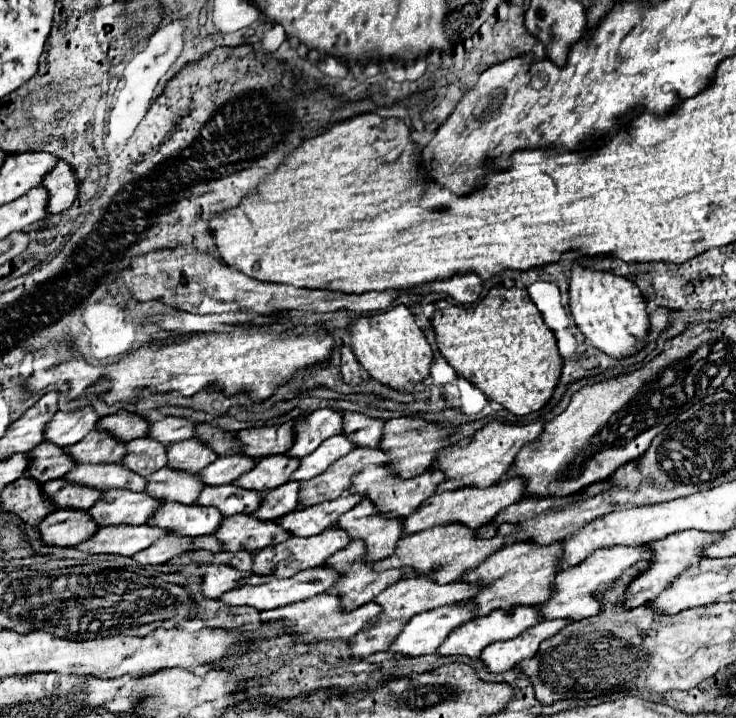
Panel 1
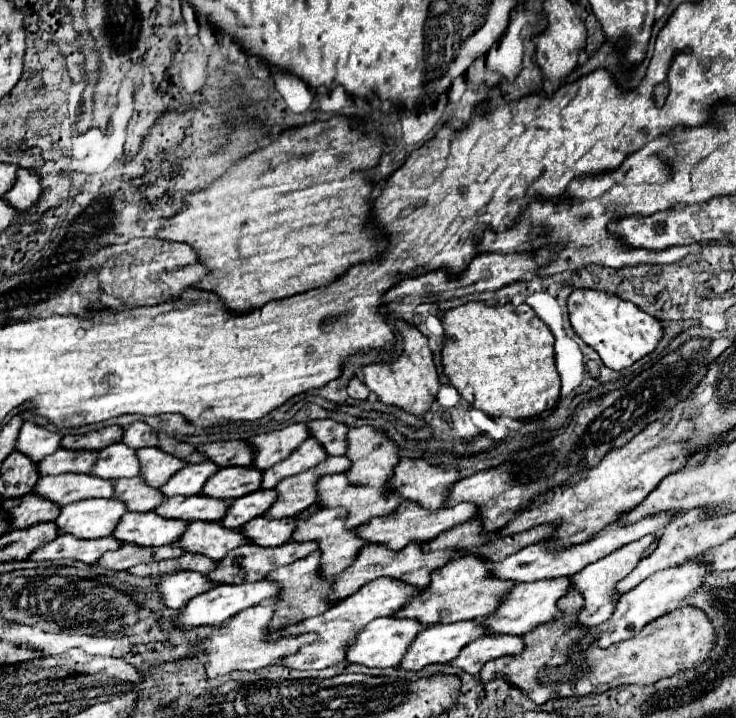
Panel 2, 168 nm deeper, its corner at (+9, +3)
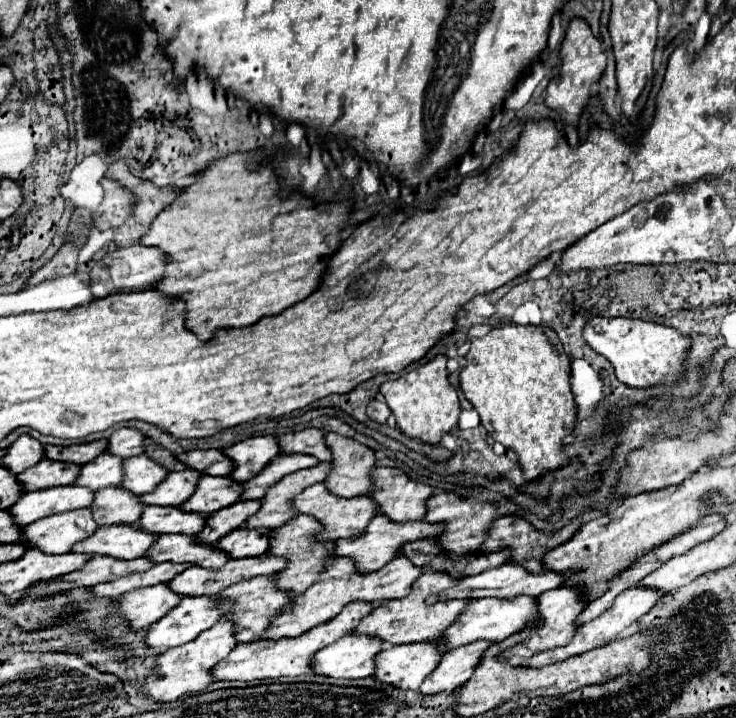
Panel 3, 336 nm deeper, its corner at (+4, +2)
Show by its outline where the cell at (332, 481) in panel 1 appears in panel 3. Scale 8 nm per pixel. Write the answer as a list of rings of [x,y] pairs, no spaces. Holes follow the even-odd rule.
[[[319,463],[311,469],[301,469],[297,473],[291,473],[283,477],[275,487],[271,487],[265,497],[261,499],[261,509],[251,515],[243,527],[247,529],[275,529],[281,523],[293,519],[297,515],[297,509],[291,505],[291,497],[299,495],[309,485],[325,481],[329,475],[329,463]]]

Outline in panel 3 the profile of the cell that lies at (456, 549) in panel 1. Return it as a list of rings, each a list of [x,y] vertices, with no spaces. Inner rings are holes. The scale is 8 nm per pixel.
[[[397,555],[383,569],[373,571],[373,573],[365,573],[365,575],[357,573],[353,567],[353,561],[343,559],[343,557],[339,557],[337,561],[329,561],[325,565],[325,569],[327,571],[321,573],[321,577],[307,591],[297,595],[297,603],[293,603],[293,611],[285,611],[285,615],[277,615],[277,619],[273,619],[273,627],[269,627],[269,631],[265,631],[265,635],[261,635],[261,639],[277,641],[283,637],[303,635],[305,631],[313,629],[315,625],[327,623],[347,603],[353,603],[353,601],[375,603],[375,601],[405,597],[411,591],[411,583],[423,573],[421,569],[413,567],[413,563],[409,563],[409,559],[405,559],[405,555]]]

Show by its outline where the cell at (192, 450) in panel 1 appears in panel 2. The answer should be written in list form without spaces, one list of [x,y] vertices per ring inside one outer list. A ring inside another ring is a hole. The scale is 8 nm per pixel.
[[[140,448],[138,452],[140,464],[142,464],[142,478],[150,484],[160,488],[168,478],[178,472],[186,462],[180,462],[180,458],[172,458],[172,454],[164,454],[160,448]]]

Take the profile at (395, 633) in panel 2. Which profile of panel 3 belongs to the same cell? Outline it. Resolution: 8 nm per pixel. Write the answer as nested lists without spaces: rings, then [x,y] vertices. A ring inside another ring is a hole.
[[[347,635],[313,655],[313,675],[337,679],[363,679],[373,675],[373,659],[381,641],[367,635]]]

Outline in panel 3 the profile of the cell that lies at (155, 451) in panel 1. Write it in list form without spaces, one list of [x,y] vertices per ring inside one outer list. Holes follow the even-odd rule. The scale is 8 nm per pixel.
[[[101,453],[97,459],[81,465],[81,475],[73,485],[99,491],[105,487],[115,487],[121,481],[123,481],[123,459],[111,453]]]

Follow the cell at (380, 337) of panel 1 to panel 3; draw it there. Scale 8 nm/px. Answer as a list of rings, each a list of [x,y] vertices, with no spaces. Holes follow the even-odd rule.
[[[437,355],[433,361],[429,361],[427,365],[421,365],[415,371],[409,371],[401,379],[387,381],[381,385],[381,395],[385,397],[389,409],[393,411],[399,429],[407,437],[419,439],[429,445],[439,445],[443,435],[453,433],[453,429],[457,429],[459,425],[461,405],[459,405],[455,387],[449,383],[449,371],[445,363],[447,363],[447,357]]]

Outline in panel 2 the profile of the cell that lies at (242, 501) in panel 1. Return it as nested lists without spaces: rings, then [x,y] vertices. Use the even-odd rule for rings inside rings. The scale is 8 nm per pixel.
[[[200,494],[192,498],[166,498],[156,512],[164,518],[180,518],[180,520],[220,520],[228,512],[228,502],[216,502],[216,498],[200,498]]]

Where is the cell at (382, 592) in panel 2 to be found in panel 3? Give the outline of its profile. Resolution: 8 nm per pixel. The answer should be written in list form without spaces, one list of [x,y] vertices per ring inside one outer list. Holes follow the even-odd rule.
[[[349,603],[337,617],[327,623],[313,627],[311,631],[303,633],[301,637],[293,639],[279,639],[279,641],[253,641],[253,643],[239,643],[217,667],[213,667],[213,677],[217,681],[261,681],[261,679],[279,679],[279,677],[295,677],[311,671],[311,659],[329,643],[337,641],[353,633],[357,623],[375,609],[375,603]]]

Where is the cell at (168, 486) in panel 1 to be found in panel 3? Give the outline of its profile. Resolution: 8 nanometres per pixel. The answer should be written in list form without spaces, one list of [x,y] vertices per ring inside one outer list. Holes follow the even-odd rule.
[[[107,487],[95,491],[95,499],[89,507],[93,511],[93,519],[99,527],[103,525],[137,525],[141,519],[143,503],[133,497],[133,493],[121,487]]]

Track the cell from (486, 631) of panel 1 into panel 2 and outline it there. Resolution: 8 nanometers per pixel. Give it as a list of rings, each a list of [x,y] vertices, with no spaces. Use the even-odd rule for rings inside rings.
[[[478,620],[434,624],[416,636],[400,666],[406,670],[420,670],[426,664],[450,662],[468,642],[486,634],[488,628]]]

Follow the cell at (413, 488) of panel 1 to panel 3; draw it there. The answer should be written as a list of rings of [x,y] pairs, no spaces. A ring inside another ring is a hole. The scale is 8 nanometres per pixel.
[[[323,483],[307,487],[301,495],[293,497],[291,503],[295,505],[295,509],[299,513],[307,513],[307,515],[319,519],[319,523],[323,523],[323,531],[317,535],[317,541],[335,541],[341,537],[357,535],[359,531],[365,531],[367,523],[377,515],[377,507],[375,507],[373,499],[369,499],[369,497],[353,497],[353,499],[337,497],[337,495],[329,493]]]

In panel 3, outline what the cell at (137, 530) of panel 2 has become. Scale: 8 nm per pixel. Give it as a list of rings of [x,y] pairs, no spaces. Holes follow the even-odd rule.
[[[109,525],[99,527],[89,539],[73,545],[73,553],[87,555],[107,555],[113,559],[137,559],[153,545],[157,535],[147,535],[133,525]]]

